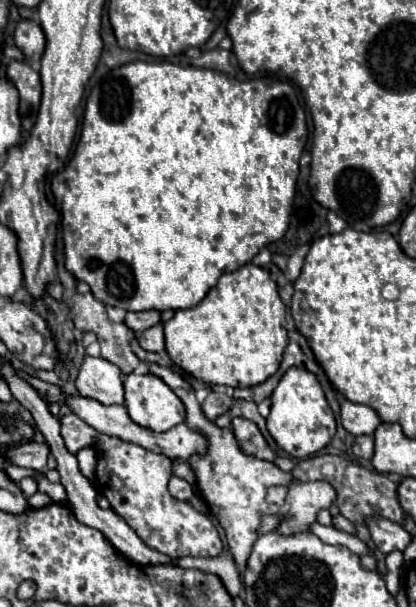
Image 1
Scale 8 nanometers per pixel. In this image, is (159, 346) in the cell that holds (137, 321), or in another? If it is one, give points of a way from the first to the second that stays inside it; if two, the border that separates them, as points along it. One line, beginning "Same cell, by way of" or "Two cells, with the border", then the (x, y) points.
Two cells, with the border (137, 336), (141, 332), (149, 330), (149, 328), (152, 328), (153, 326), (157, 326), (157, 324), (162, 324)

